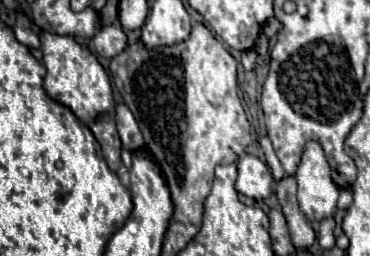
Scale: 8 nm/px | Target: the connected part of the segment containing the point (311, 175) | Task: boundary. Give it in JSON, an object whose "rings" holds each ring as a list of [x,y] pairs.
{"rings":[[[307,143],[305,153],[301,157],[301,163],[299,163],[299,169],[295,173],[295,179],[299,185],[299,191],[297,191],[299,207],[309,221],[323,221],[323,219],[335,215],[337,199],[339,199],[339,187],[331,179],[331,167],[329,167],[319,143]]]}

